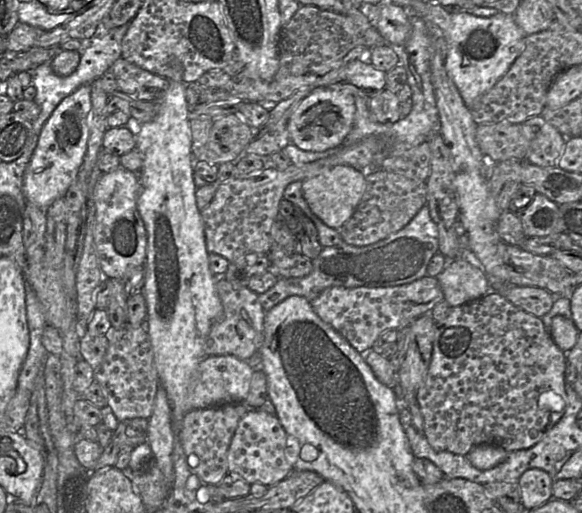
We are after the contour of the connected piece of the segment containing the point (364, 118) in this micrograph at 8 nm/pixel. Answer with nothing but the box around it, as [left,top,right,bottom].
[283,18,440,166]

